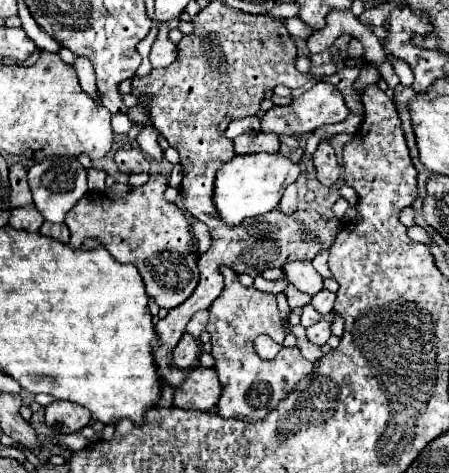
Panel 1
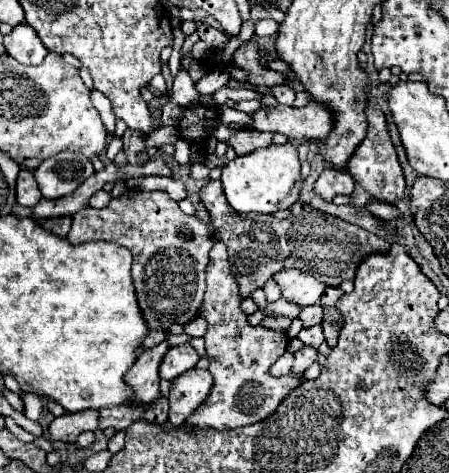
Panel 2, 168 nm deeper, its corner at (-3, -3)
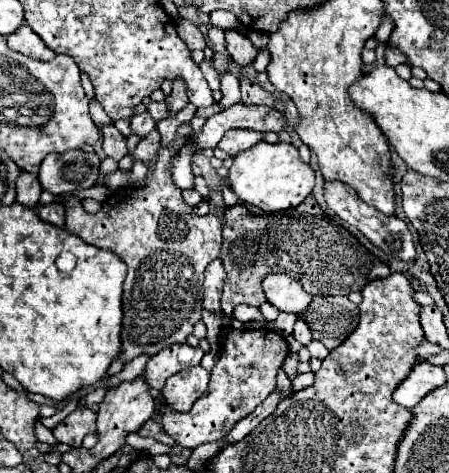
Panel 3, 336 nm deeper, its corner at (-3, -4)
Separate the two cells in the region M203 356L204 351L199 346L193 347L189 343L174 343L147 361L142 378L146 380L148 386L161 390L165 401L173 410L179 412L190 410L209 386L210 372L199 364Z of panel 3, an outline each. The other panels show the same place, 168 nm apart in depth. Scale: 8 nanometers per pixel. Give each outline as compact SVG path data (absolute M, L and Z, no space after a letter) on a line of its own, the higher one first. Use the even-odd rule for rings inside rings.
M174 343L147 361L142 378L146 380L148 386L160 390L171 375L200 365L203 356L204 351L199 346L193 347L189 343Z
M197 365L171 375L160 390L173 410L184 412L190 410L195 401L204 394L209 381L210 372Z

